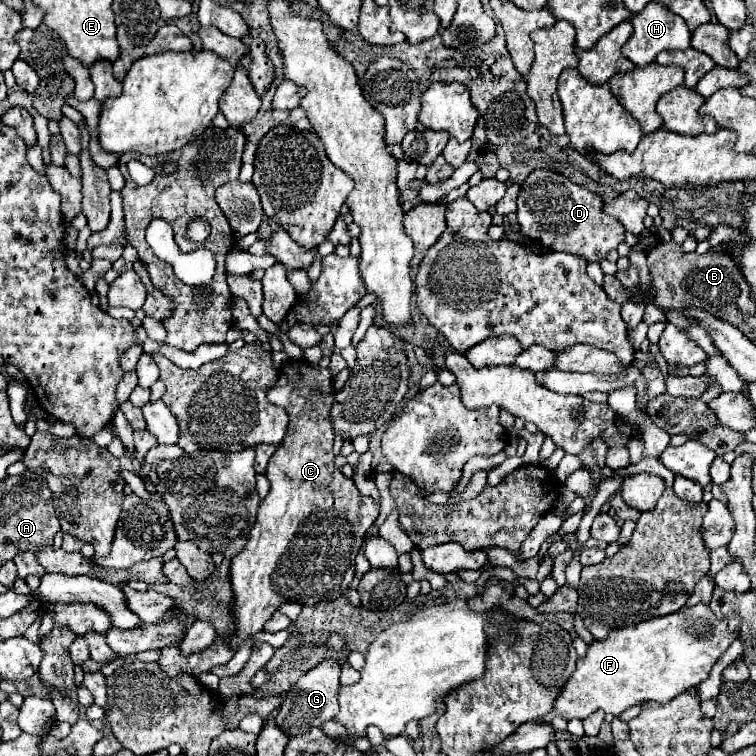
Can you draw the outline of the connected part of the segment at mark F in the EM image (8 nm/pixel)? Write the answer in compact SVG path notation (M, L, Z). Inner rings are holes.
M703 602L693 608L683 606L671 616L617 628L607 640L589 644L587 654L577 660L567 686L561 688L553 710L537 722L551 724L555 716L565 720L585 720L595 710L619 716L623 710L641 702L673 700L689 688L699 686L735 638L737 632L729 632L727 622L717 620L709 604Z

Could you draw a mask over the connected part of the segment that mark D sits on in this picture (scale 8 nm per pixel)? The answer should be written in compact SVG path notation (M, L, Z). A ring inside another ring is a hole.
M533 170L523 182L517 198L517 222L525 238L545 244L549 250L583 256L587 262L605 260L607 252L625 238L623 224L603 212L603 200L597 194L551 170Z

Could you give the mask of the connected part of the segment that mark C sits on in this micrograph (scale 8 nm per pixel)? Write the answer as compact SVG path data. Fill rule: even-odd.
M305 360L301 362L289 362L281 368L281 374L279 374L279 380L277 384L267 392L269 400L277 406L283 406L289 414L289 428L287 428L287 436L285 440L279 444L277 452L271 456L269 464L267 464L267 470L265 470L265 476L269 480L269 494L267 498L261 502L259 506L259 512L257 512L257 518L255 518L255 524L253 524L253 530L249 532L249 540L245 544L245 548L231 560L231 584L233 584L233 594L235 594L235 600L233 600L233 614L235 614L235 624L237 624L237 634L229 640L225 640L231 648L243 644L245 640L253 638L257 632L263 630L265 622L273 616L273 612L283 604L283 602L297 602L297 604L317 604L321 600L335 600L339 596L343 596L349 588L349 584L353 582L355 578L355 556L357 552L361 550L361 544L363 544L363 538L365 538L365 532L371 528L371 524L375 522L375 518L379 516L379 508L375 506L373 498L367 498L363 494L359 494L357 486L353 484L351 478L345 478L341 474L341 470L337 470L333 466L333 460L335 460L335 454L333 454L333 430L331 430L331 404L333 404L333 396L335 396L335 388L333 388L333 380L331 380L331 374L327 368L319 370L317 366L311 366L307 364Z

